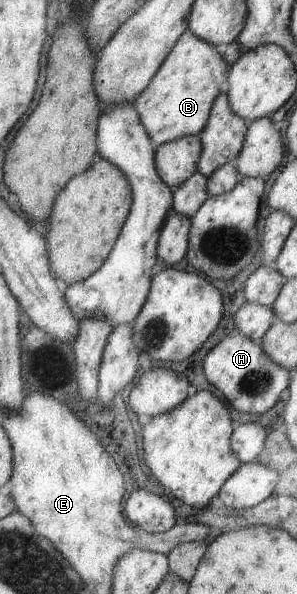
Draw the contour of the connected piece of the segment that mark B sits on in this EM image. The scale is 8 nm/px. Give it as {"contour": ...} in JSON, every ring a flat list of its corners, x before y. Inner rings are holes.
{"contour":[[186,30,175,41,149,85,132,102,154,149,161,143,201,132,209,119,213,99,220,93,219,84,226,81,228,69,221,48,197,39,191,31]]}

